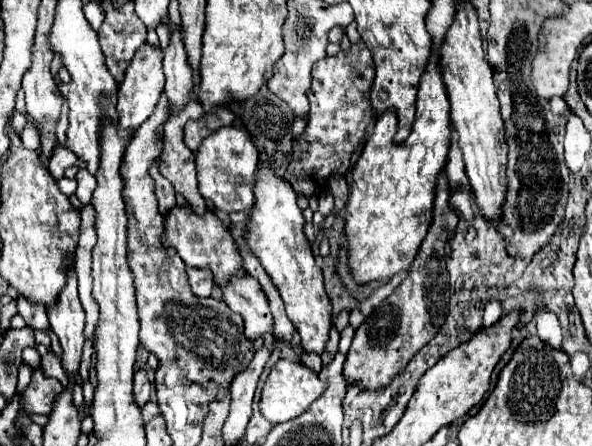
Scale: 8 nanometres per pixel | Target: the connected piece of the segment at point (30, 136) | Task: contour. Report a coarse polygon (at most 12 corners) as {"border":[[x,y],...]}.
{"border":[[22,131],[20,137],[28,149],[38,151],[40,137],[34,131]]}

